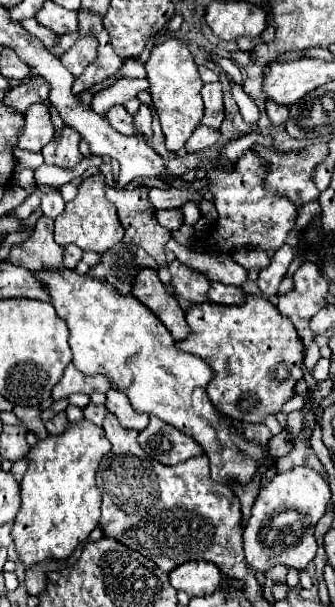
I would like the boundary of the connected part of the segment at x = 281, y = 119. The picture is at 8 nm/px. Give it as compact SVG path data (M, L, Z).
M267 101L267 115L273 125L285 125L289 119L289 109L285 105L277 105L273 101Z

